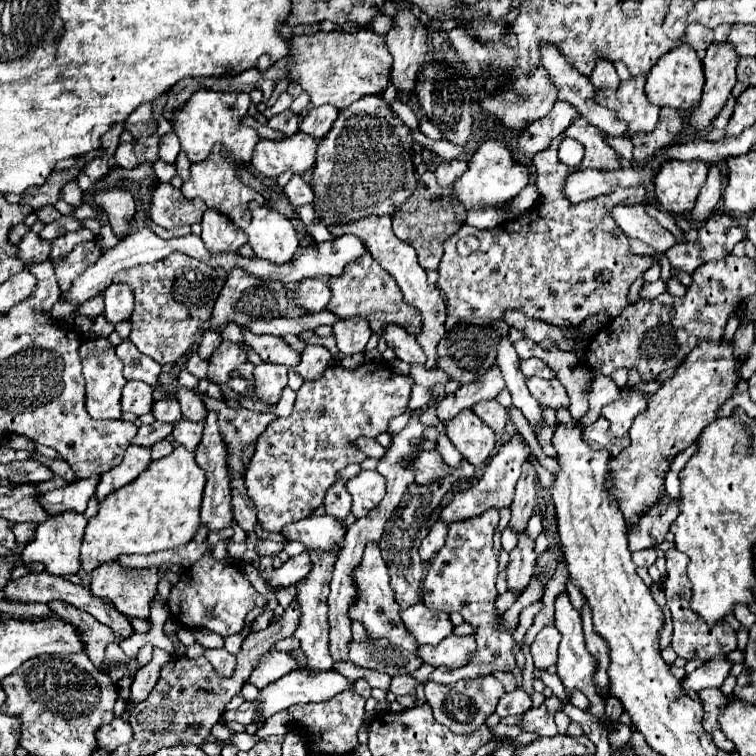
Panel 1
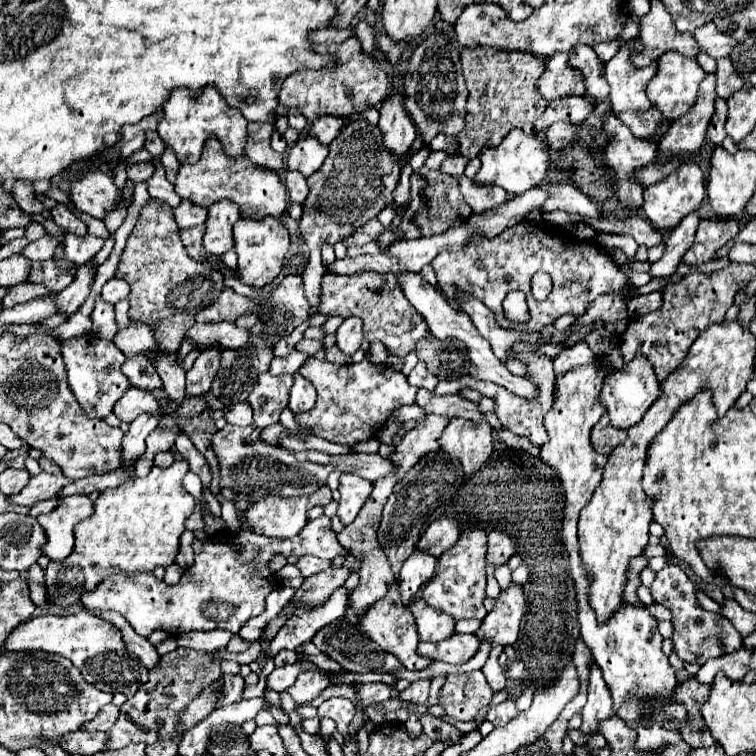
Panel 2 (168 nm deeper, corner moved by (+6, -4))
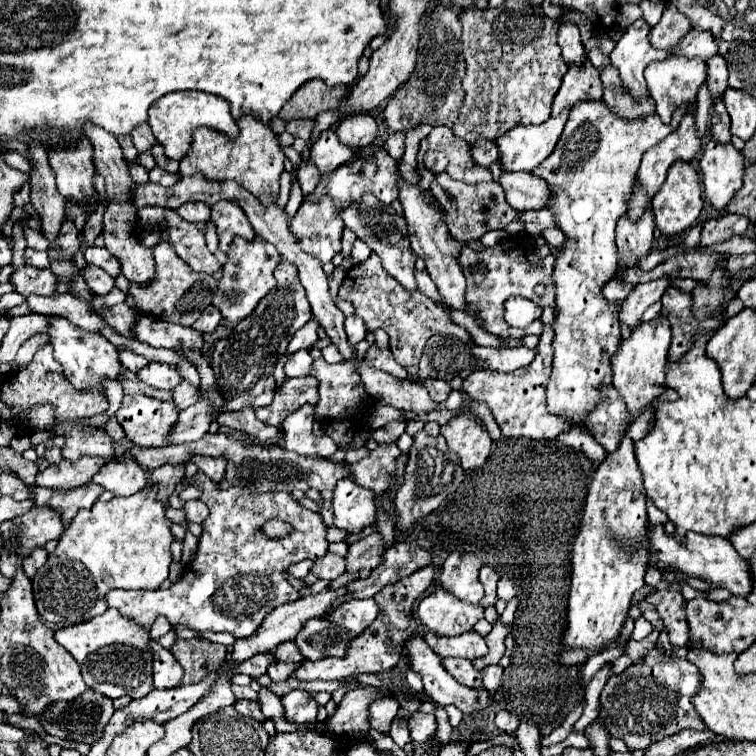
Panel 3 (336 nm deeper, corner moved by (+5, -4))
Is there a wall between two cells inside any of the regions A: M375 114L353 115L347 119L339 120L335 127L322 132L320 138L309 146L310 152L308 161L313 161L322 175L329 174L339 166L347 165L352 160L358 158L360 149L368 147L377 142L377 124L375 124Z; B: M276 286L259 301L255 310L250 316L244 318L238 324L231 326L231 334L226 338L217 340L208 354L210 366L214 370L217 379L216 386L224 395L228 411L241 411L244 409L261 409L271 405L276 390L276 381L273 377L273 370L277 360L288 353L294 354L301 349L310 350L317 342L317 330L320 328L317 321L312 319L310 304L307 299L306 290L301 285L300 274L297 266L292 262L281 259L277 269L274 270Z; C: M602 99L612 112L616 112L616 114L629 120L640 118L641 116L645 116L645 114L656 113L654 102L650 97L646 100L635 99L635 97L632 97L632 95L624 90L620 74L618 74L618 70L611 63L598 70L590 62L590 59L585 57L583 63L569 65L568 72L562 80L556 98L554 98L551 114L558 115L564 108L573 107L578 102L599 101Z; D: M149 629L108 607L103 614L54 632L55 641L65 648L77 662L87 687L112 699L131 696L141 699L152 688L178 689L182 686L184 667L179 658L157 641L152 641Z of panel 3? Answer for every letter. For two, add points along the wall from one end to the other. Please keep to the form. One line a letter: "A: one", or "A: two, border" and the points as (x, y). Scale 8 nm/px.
A: two, border (334, 128), (336, 135), (342, 142), (358, 150)
B: two, border (311, 319), (292, 336), (286, 347), (287, 352)
C: two, border (600, 70), (599, 79), (602, 85), (603, 98)
D: two, border (152, 641), (148, 646), (152, 653), (151, 675), (154, 686)

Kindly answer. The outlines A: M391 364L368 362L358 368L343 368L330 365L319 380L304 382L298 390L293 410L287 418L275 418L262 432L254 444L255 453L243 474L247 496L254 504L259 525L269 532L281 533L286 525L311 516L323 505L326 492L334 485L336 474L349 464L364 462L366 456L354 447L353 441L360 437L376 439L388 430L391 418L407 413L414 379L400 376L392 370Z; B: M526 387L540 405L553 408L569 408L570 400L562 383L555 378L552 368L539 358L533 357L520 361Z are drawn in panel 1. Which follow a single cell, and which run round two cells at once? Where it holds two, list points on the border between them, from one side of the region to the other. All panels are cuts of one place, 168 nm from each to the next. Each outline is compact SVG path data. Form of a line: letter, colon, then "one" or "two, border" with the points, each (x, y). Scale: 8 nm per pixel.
A: one
B: two, border (525, 377), (540, 377), (554, 378)

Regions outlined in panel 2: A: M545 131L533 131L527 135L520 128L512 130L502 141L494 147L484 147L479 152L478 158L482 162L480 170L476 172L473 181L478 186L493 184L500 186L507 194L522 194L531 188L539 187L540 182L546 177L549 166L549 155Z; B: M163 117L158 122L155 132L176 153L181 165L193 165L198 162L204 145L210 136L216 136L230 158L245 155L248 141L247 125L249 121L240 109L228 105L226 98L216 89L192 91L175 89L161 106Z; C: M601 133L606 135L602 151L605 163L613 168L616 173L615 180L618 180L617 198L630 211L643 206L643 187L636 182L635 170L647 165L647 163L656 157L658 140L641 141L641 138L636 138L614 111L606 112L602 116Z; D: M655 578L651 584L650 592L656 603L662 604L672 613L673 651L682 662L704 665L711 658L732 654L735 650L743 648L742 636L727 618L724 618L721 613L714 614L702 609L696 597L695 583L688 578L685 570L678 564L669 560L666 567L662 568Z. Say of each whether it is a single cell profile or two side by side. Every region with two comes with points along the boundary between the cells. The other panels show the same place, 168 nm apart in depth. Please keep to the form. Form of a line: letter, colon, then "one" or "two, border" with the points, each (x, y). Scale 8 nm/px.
A: one
B: one
C: one
D: one

